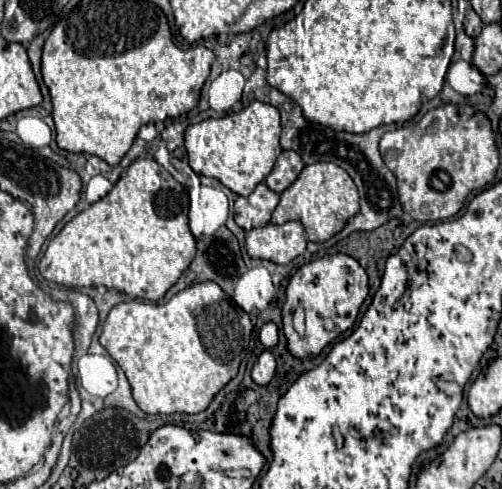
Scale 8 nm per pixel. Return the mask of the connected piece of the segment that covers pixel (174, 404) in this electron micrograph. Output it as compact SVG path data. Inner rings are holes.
M208 280L184 288L164 304L132 300L114 306L102 326L100 344L126 372L134 400L146 414L196 414L202 412L212 402L214 394L238 374L238 366L248 346L246 334L252 334L250 316L216 282Z

